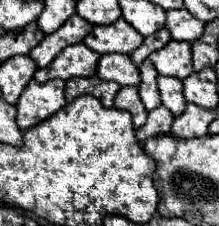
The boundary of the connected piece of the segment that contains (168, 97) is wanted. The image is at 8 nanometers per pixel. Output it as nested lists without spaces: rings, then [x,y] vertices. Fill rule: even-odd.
[[[158,77],[158,89],[162,95],[162,105],[168,107],[176,117],[184,113],[186,109],[186,99],[182,95],[182,81],[176,81],[172,77]]]

